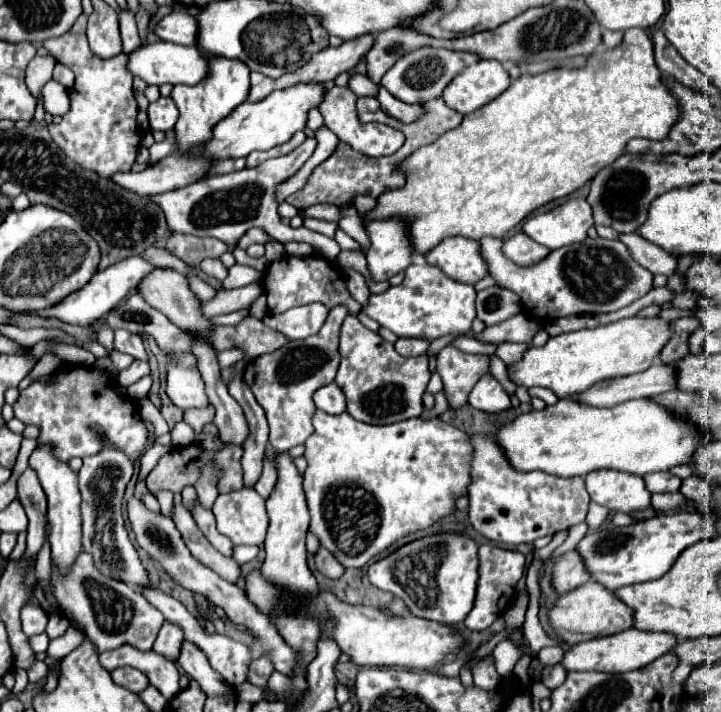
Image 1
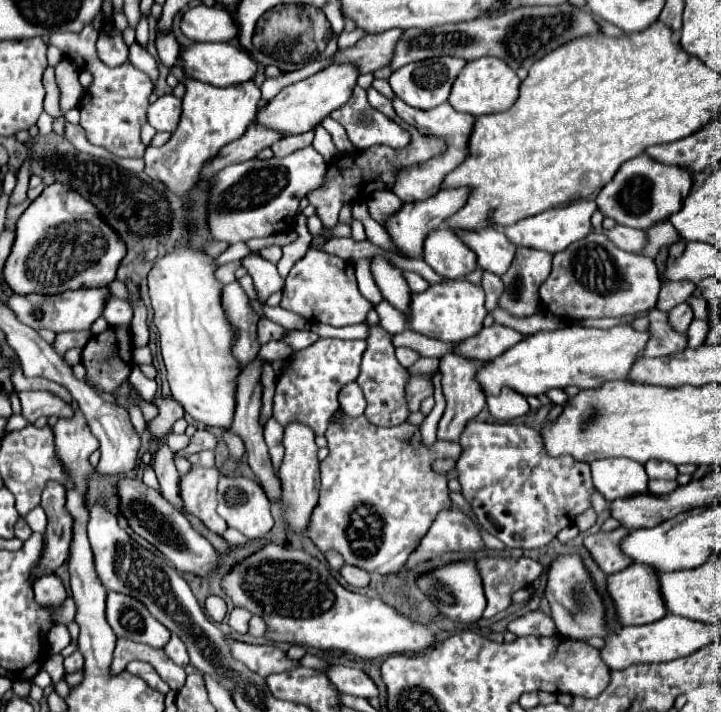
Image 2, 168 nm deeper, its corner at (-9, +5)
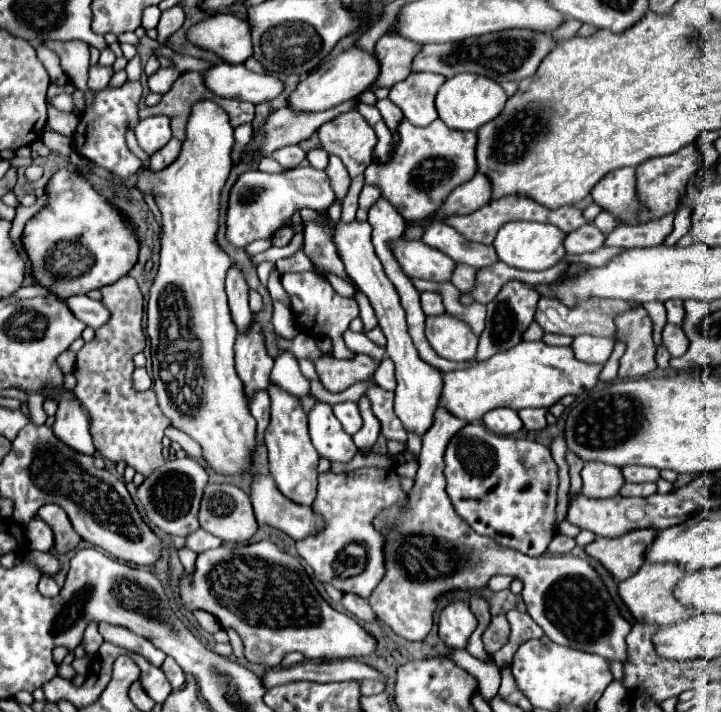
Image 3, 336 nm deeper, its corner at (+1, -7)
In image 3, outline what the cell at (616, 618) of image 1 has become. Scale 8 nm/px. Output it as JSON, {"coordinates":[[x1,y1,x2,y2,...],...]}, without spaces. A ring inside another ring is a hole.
{"coordinates":[[643,564,637,570,637,574,619,582,619,596,637,622,655,624,655,626,671,626,687,616,685,608,681,608,677,600,673,600,673,588,681,576,683,574,677,572,673,564]]}

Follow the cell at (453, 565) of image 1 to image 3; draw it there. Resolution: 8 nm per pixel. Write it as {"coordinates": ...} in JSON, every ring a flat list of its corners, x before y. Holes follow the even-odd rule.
{"coordinates":[[463,600,449,602,439,612,439,638,453,648,465,648,467,638,477,626,477,618,473,616,469,604]]}

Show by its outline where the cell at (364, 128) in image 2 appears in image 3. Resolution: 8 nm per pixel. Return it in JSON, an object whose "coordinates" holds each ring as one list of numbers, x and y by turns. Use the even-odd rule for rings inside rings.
{"coordinates":[[357,108,349,110,349,112,343,112,339,114,337,118,325,122,319,130,319,140,321,140,321,148,325,148,329,154,335,154,343,160,343,164,347,166,349,170,349,176,351,176,351,186,349,186,349,192,347,196,343,198,343,216,341,216,341,222,343,224,349,224,355,220,355,212,357,212,357,198,359,198,359,192,363,188,363,176,361,172,373,162,373,148,377,144,377,134,375,130,367,124,367,120,357,112]]}

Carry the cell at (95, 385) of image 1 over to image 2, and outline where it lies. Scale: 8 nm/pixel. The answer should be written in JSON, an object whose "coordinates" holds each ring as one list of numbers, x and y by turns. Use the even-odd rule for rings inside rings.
{"coordinates":[[19,392,23,418,35,422,39,416,59,416,67,418,73,414,73,408,51,392]]}

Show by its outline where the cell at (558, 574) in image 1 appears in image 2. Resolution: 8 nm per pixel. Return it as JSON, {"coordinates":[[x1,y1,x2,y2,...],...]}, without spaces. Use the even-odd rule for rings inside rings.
{"coordinates":[[619,526,611,532,595,532,585,538,587,550,597,560,597,564,601,566,601,570,605,574,615,574,631,564,631,560,627,560,627,556,623,556,623,552,619,552,619,540,623,540,623,536,627,536,627,532,629,532,627,528]]}

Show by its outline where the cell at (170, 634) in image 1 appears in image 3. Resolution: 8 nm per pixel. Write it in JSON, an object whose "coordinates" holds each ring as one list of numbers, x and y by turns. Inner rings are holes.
{"coordinates":[[167,656,165,662,163,662,163,666,161,666,161,670,165,672,165,676,171,682,173,690,177,690,177,688,181,688,185,684,185,674,183,674,183,670,179,668,179,664,173,658]]}

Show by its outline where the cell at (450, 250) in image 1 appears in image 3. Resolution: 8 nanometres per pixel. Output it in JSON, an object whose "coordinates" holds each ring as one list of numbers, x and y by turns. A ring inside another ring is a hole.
{"coordinates":[[403,238,393,244,395,258,401,264,403,272,409,278,421,278,431,282,449,282,455,270,455,262,449,260,443,252,423,244,423,242,407,242]]}

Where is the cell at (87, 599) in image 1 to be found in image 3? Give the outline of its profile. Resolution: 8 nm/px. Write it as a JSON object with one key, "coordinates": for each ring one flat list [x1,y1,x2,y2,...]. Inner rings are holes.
{"coordinates":[[101,622,99,624,99,632,101,636,111,642,111,644,117,644,129,652,135,652,135,654,141,654,143,658,147,658,151,664,155,666,161,666,163,660,165,660,165,654,155,648,149,640,145,640,143,636,137,636,135,632,131,632,129,628,123,628,123,626,113,626,113,624,105,624]]}

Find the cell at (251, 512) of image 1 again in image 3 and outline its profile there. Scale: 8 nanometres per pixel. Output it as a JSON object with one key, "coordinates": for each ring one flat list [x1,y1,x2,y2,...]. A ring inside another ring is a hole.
{"coordinates":[[207,484,203,500,201,500,201,512,199,512,199,522,201,528,211,532,213,536,221,538,227,544,239,544,239,542,247,542,253,538,253,534,257,532,257,520,251,508,251,500,249,496,233,486,233,484]]}

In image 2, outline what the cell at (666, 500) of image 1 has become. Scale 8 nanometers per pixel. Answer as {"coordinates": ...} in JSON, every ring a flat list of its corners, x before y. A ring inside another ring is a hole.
{"coordinates":[[649,480,647,484,647,490,651,494,657,494,657,496,663,496,663,494,669,494,677,488,679,484,675,480]]}

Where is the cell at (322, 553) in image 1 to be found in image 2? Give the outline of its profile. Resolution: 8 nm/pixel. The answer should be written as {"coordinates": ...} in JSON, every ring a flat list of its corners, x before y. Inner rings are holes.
{"coordinates":[[343,566,341,576,353,588,365,588,369,584,369,572,363,572,361,568,355,568,355,566]]}

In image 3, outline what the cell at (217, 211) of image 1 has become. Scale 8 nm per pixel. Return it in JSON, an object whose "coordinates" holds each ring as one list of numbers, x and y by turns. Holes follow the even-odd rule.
{"coordinates":[[311,166,285,170,281,174,267,174,259,170,243,172,233,188,229,190,229,208,227,208,227,230,225,238,235,248,245,248,253,240,271,238,279,228,283,228,291,216,301,208,329,208,335,200,329,178,325,172,319,172]]}

